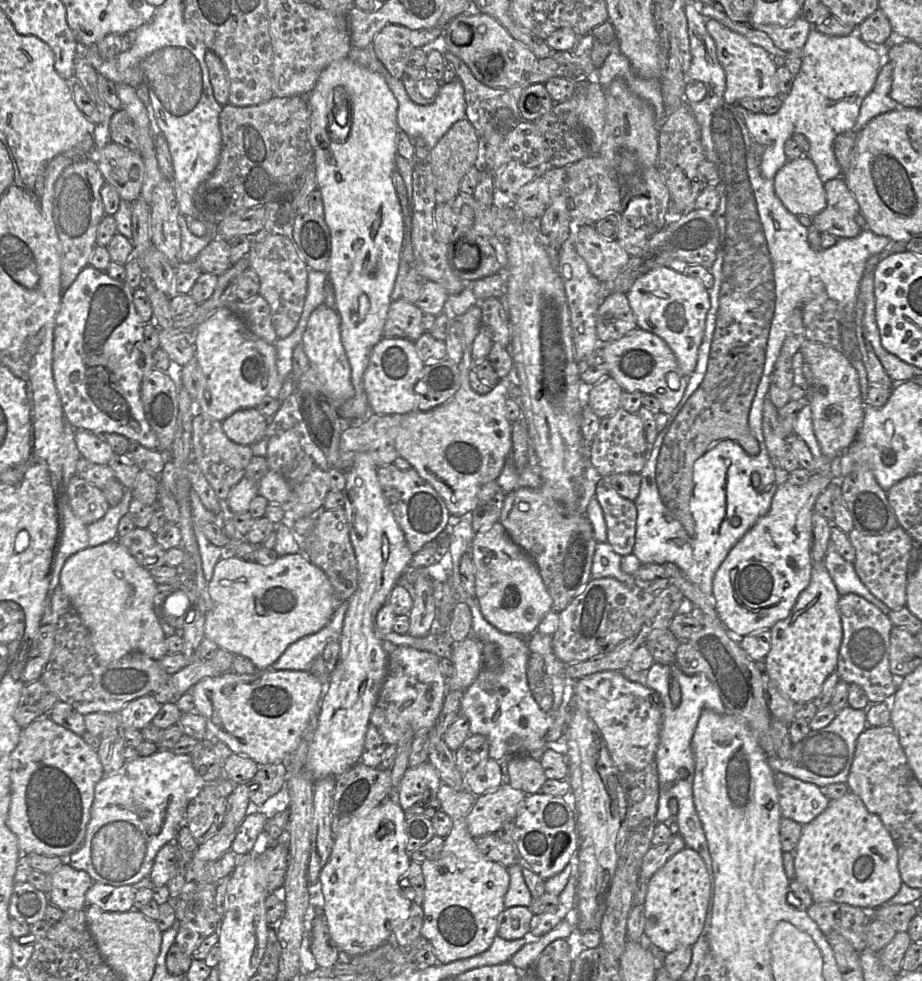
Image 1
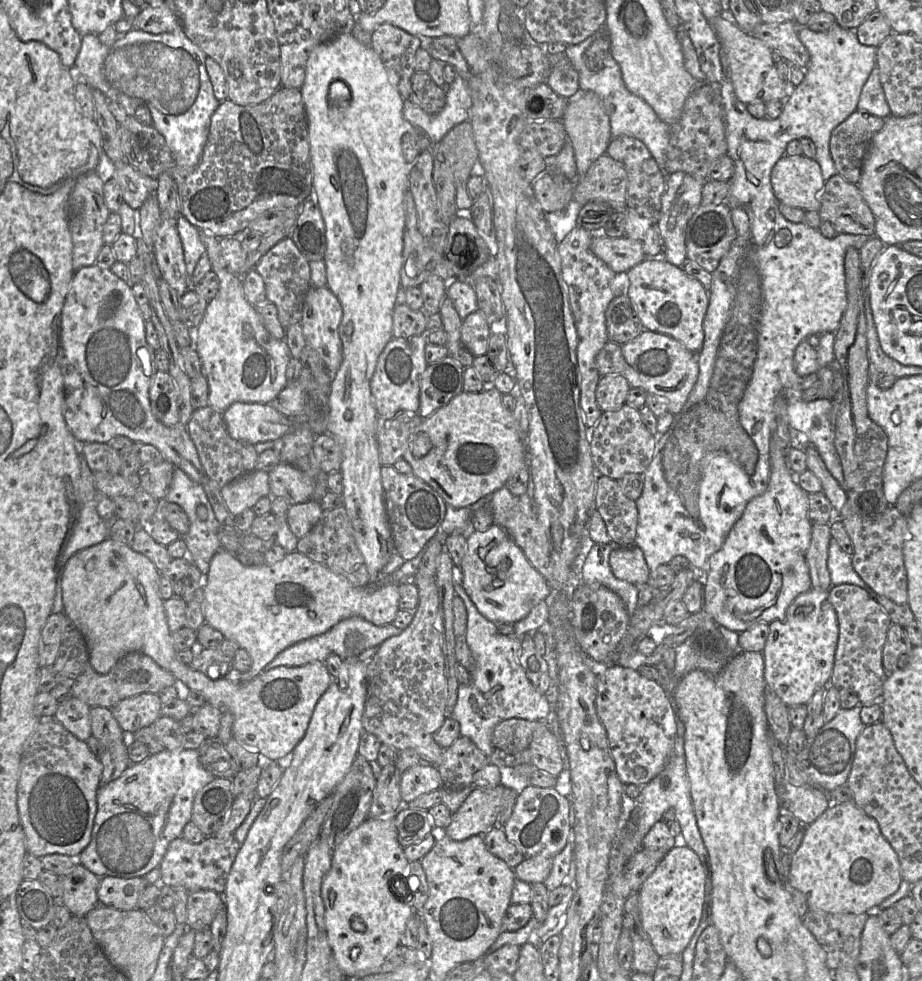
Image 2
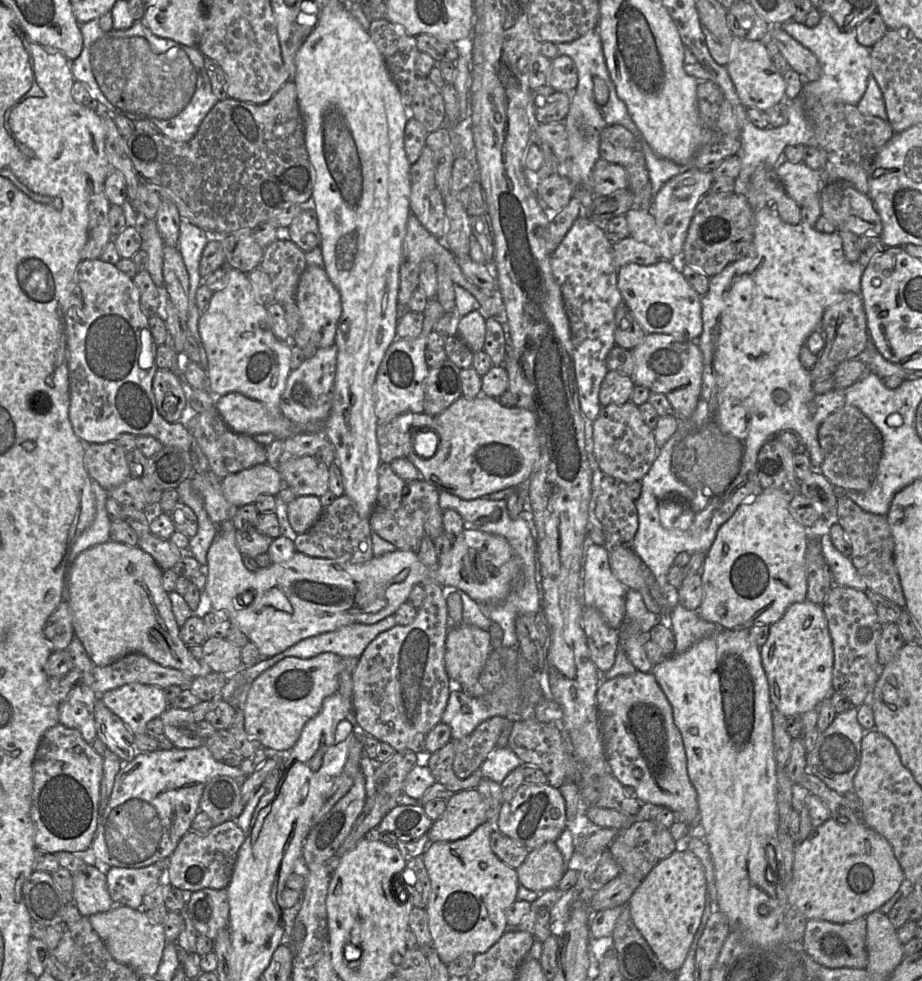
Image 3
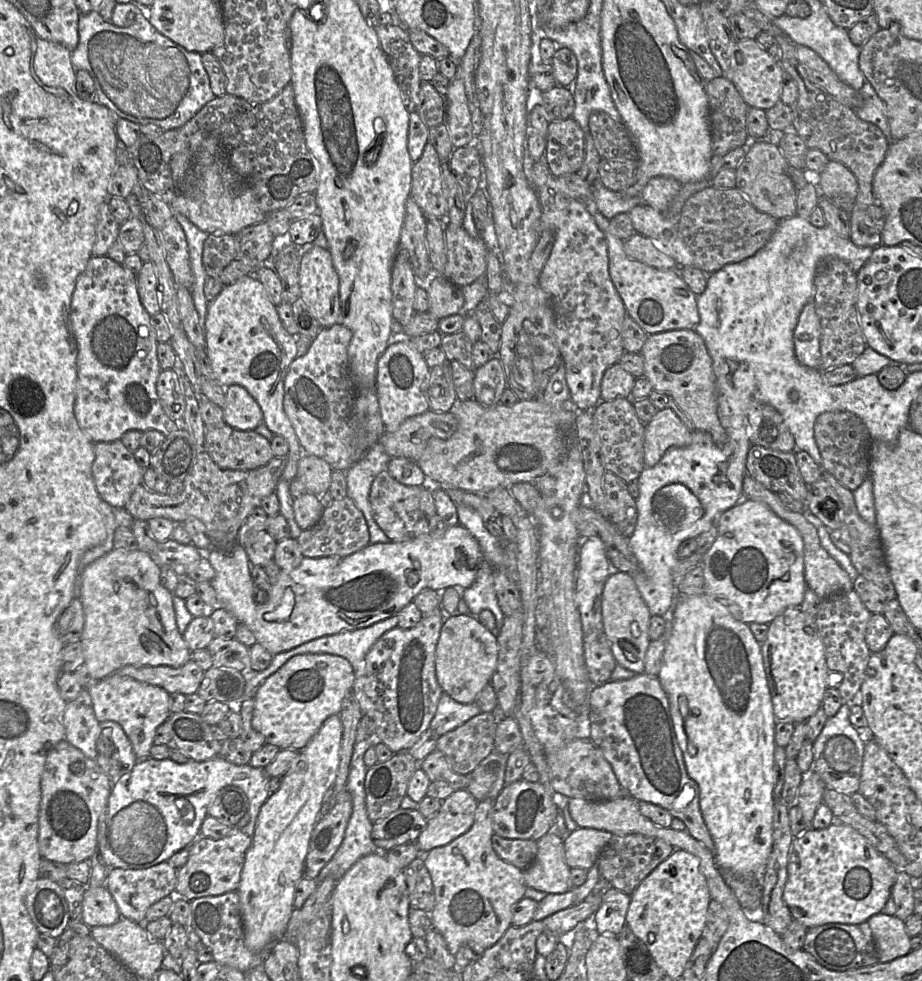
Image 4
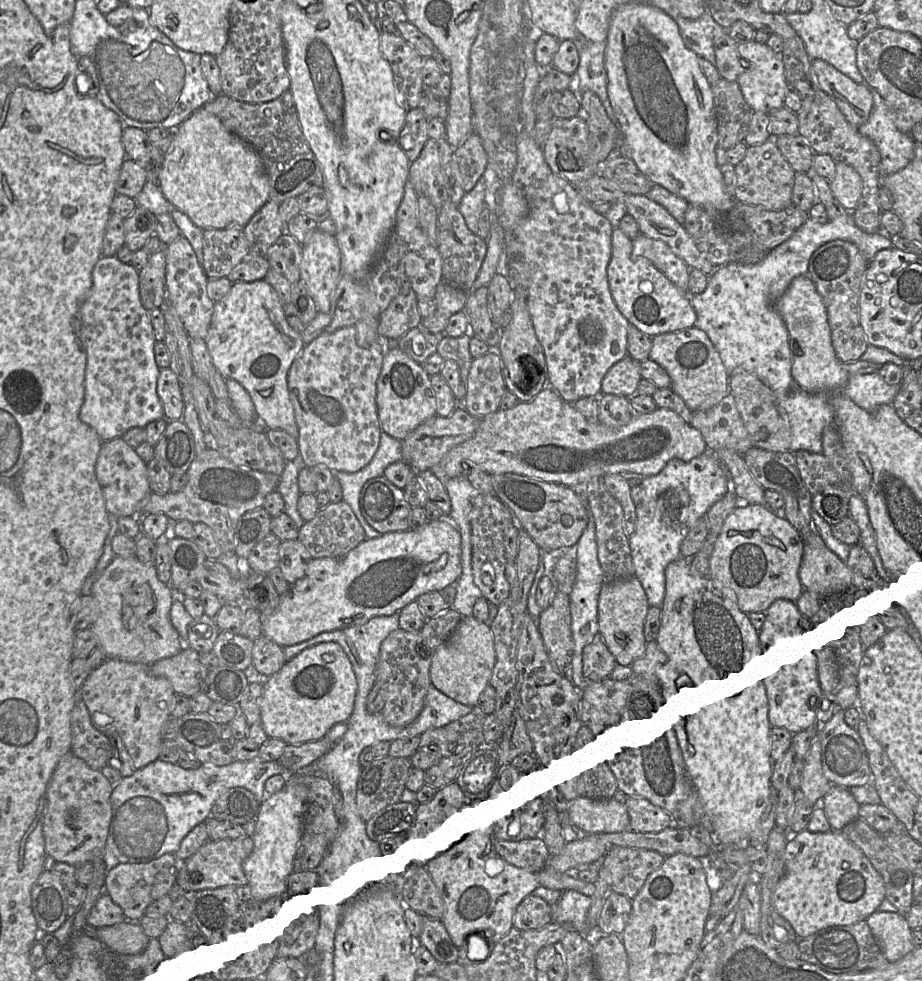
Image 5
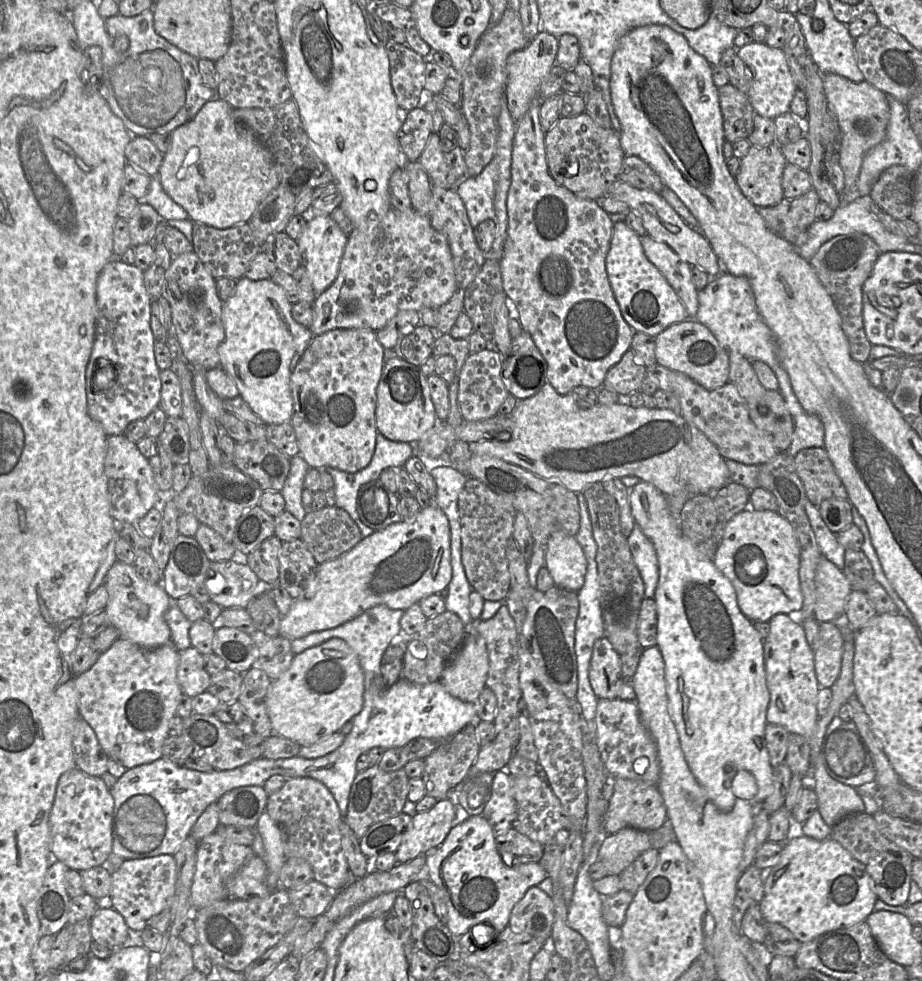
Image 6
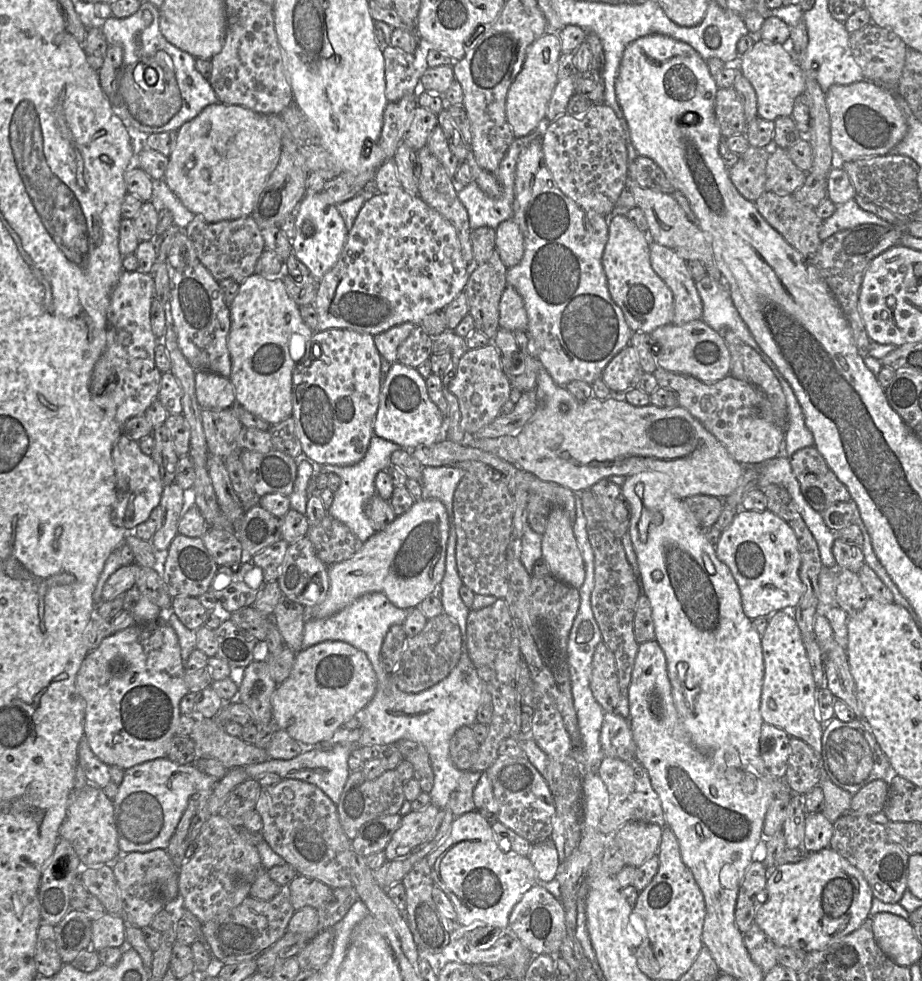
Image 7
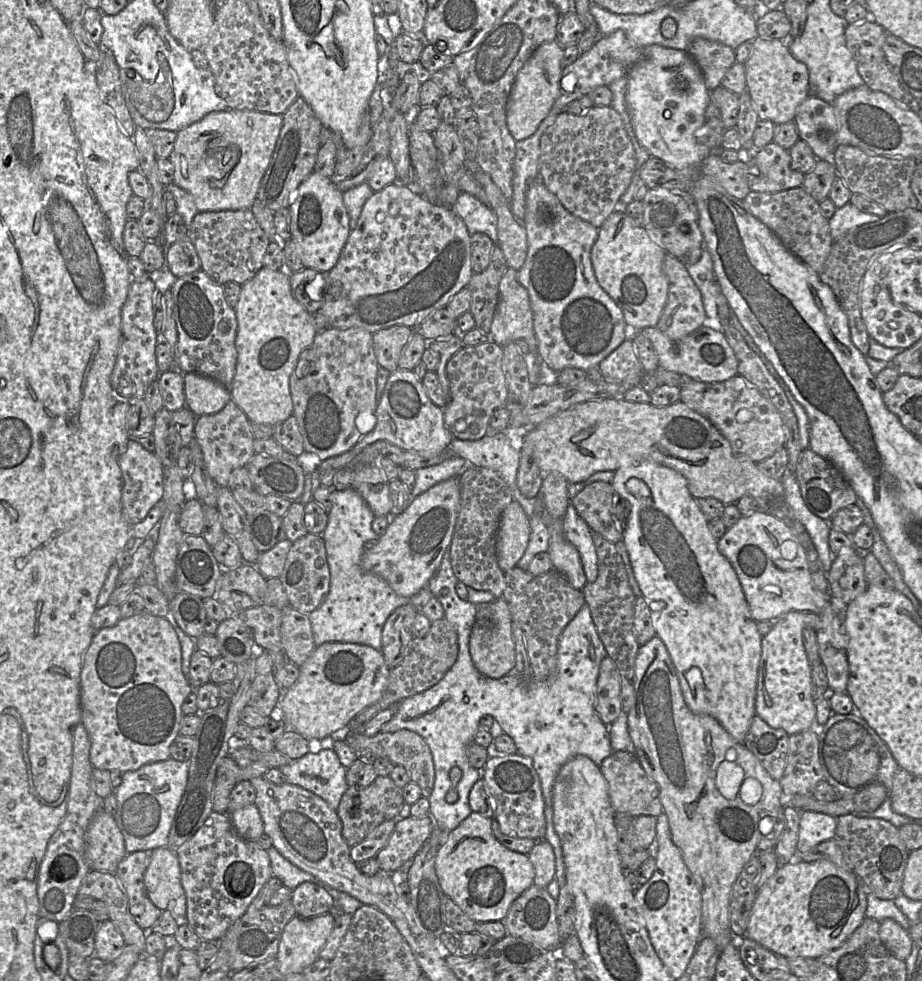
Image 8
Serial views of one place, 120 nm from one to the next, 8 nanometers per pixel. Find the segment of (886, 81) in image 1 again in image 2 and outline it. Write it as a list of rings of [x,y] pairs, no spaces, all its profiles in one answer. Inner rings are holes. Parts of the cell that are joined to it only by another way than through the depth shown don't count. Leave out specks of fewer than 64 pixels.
[[[875,65],[860,93],[857,110],[886,119],[891,115]]]

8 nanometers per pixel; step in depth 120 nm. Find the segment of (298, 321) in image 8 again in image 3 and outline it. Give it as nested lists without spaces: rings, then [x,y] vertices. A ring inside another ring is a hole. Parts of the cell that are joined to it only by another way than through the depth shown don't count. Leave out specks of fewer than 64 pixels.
[[[227,263],[221,267],[226,270],[227,285],[213,293],[198,322],[207,357],[209,391],[215,397],[239,392],[260,401],[273,416],[281,416],[280,398],[291,372],[293,337],[280,340],[274,335],[267,308],[256,300],[247,274]],[[267,463],[228,475],[221,482],[225,499],[238,508],[254,504],[260,495],[277,495],[283,486],[277,467]]]

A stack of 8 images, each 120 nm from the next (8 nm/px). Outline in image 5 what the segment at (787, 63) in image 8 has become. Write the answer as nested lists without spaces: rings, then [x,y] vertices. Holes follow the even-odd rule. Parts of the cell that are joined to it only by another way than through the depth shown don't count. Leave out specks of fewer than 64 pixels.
[[[755,40],[739,43],[737,50],[739,56],[749,62],[749,67],[745,68],[737,79],[748,105],[753,111],[764,113],[770,113],[773,110],[783,107],[789,84],[785,76],[781,54],[775,53],[766,43],[759,43]]]

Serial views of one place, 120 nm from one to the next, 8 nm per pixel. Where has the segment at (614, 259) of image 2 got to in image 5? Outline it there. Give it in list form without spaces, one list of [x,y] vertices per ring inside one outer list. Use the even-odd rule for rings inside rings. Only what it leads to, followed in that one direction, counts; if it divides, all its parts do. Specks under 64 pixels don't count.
[[[639,234],[632,239],[633,252],[651,261],[672,283],[689,294],[690,267],[662,240]]]

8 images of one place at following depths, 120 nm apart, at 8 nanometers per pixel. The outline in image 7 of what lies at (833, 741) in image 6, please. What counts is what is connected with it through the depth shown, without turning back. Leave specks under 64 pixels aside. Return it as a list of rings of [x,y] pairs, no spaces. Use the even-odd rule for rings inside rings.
[[[836,716],[824,724],[822,734],[823,768],[830,780],[838,787],[855,794],[874,779],[887,780],[891,775],[891,764],[878,744],[875,736],[863,719],[844,722]]]

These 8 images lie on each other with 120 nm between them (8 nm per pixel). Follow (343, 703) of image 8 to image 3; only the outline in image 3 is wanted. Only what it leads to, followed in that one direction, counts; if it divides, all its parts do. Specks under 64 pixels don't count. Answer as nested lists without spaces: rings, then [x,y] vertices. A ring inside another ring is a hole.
[[[324,652],[309,659],[297,657],[282,659],[259,675],[249,689],[243,710],[246,733],[265,749],[289,751],[298,741],[306,723],[320,712],[323,700],[338,691],[340,672],[343,670],[353,672],[358,662],[359,658],[341,657],[332,652]]]

